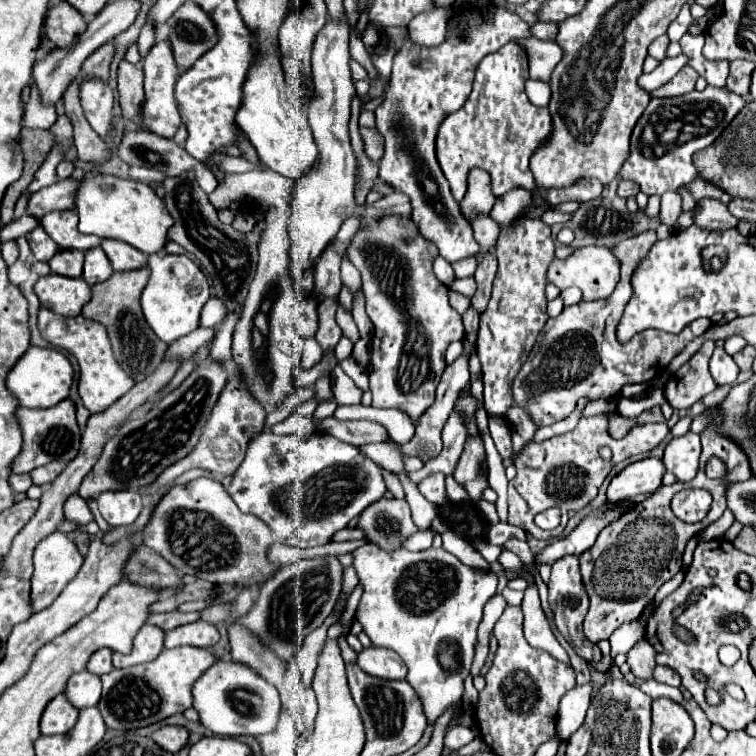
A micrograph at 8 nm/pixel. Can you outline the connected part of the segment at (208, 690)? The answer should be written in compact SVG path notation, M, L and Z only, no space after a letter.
M216 660L192 686L194 710L210 732L218 736L262 736L276 728L280 716L278 690L250 666Z

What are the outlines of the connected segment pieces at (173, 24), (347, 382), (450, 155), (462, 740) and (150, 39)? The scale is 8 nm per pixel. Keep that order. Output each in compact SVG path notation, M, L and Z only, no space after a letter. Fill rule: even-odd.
M184 2L166 24L174 60L182 70L190 68L202 52L216 44L216 28L212 20L194 2Z
M340 365L331 373L333 384L333 394L338 405L356 405L360 404L362 391L355 385L353 380L347 376Z
M518 44L502 46L498 52L486 56L478 64L474 88L472 88L472 94L468 96L466 104L458 112L448 114L448 118L440 124L438 136L436 136L436 156L438 156L438 164L442 168L446 180L450 182L452 196L458 202L466 194L466 176L468 176L468 170L474 166L484 168L492 176L492 192L496 196L502 196L510 188L534 190L534 176L528 168L528 160L530 160L532 152L538 148L538 144L542 144L550 136L552 118L550 118L548 108L538 108L538 106L530 104L528 96L524 94L526 80L528 80L526 52Z
M456 724L456 726L450 726L450 728L446 730L444 746L448 746L448 748L456 750L456 748L460 748L460 746L468 744L470 740L474 740L472 730L470 730L470 728L466 728L466 726L462 726L462 724Z
M144 24L142 32L140 32L140 38L138 38L138 50L140 50L142 58L144 58L144 54L148 54L148 52L150 52L150 48L154 46L154 42L156 42L154 28L152 28L150 24Z

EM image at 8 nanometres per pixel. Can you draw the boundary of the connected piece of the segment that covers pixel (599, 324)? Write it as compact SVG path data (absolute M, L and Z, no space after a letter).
M642 232L618 242L612 248L612 254L620 260L620 282L616 284L612 296L606 300L582 300L574 306L566 306L560 316L550 318L544 330L538 334L528 360L522 364L512 382L514 406L524 408L534 424L544 426L564 420L574 410L576 400L582 396L588 396L590 400L610 398L620 392L624 384L654 380L664 370L664 364L668 366L670 360L678 356L688 342L692 342L696 336L702 336L710 328L710 318L698 318L690 322L680 334L644 330L626 344L616 340L618 320L626 302L630 300L630 276L638 266L638 260L646 256L654 242L656 232Z

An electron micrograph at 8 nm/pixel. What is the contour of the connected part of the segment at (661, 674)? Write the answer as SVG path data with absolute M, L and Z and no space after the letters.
M656 666L656 670L654 670L654 680L658 680L658 682L664 682L664 684L668 684L668 686L680 686L680 676L678 676L678 672L674 672L672 668L666 668L666 666Z

